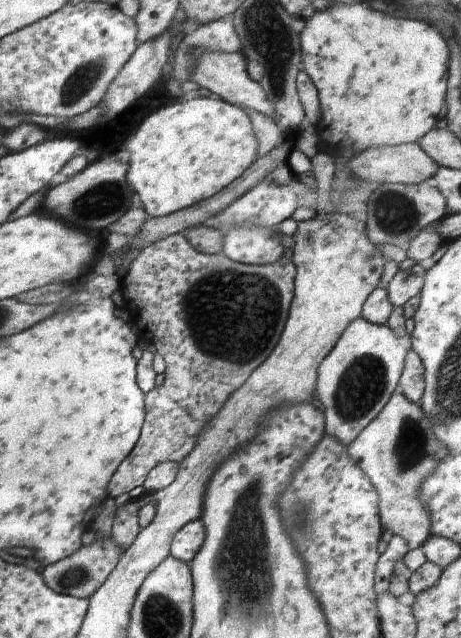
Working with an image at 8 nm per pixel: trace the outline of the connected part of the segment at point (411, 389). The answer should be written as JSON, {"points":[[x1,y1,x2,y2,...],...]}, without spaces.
{"points":[[409,349,409,353,405,355,403,373,399,379,398,389,411,403,420,403,421,401,425,387,424,373,424,365,421,363,421,359,413,349]]}

